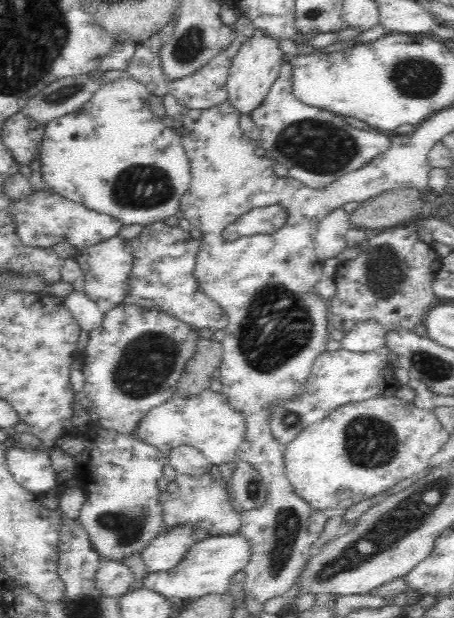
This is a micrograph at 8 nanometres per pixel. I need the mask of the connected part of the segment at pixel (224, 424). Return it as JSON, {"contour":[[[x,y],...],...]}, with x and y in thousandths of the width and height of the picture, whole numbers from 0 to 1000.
{"contour":[[[452,629],[412,646],[383,638],[372,649],[337,659],[308,678],[286,706],[306,710],[311,717],[344,723],[368,741],[390,723],[423,723],[460,749],[482,754],[504,746],[522,746],[520,730],[535,714],[537,701],[533,672],[504,659],[491,638]]]}

